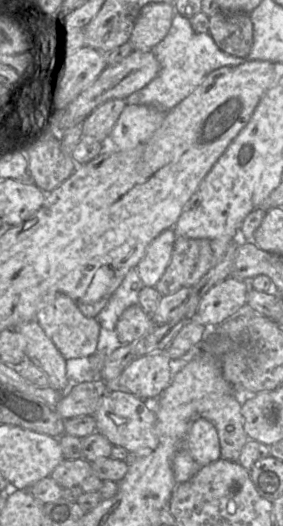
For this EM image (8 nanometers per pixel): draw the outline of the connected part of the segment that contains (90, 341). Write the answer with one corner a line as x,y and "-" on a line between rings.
55,293
45,298
40,304
35,320
66,360
89,357
95,353
100,325
95,318
85,316
69,296

